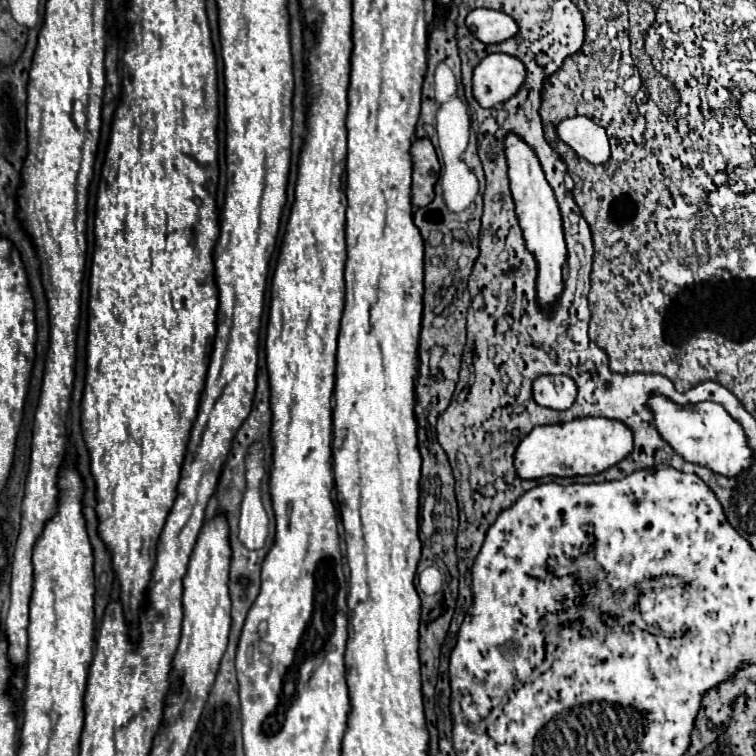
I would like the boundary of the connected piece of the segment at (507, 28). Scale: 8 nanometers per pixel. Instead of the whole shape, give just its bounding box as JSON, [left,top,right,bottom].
[466,8,518,44]

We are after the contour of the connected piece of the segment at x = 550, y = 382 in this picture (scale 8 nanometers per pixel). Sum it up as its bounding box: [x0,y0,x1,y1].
[532,376,576,410]

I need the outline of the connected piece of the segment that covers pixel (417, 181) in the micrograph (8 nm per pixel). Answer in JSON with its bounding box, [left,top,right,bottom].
[412,138,440,206]

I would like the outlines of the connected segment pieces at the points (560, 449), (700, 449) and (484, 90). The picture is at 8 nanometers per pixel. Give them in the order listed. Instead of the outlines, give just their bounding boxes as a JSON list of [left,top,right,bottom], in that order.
[[514,418,634,480],[648,394,752,476],[474,54,526,108]]

